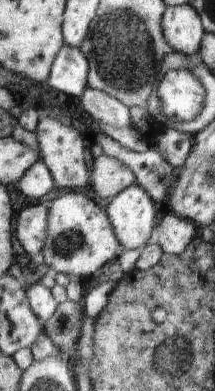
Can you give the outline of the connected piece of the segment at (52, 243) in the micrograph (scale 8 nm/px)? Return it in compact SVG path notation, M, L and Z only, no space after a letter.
M64 190L63 195L52 200L47 207L47 235L42 252L50 269L60 274L64 272L70 276L90 278L98 268L125 251L114 234L107 212L93 198L77 191Z

